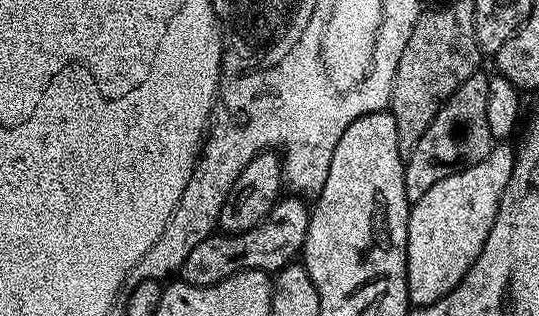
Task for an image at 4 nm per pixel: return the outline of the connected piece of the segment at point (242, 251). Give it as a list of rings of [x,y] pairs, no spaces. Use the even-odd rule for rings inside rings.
[[[286,198],[277,203],[267,218],[249,232],[213,234],[198,242],[198,246],[190,250],[186,262],[182,262],[178,273],[179,279],[183,283],[205,288],[230,278],[235,272],[262,270],[272,274],[279,269],[287,268],[301,255],[304,239],[308,233],[309,205],[299,199],[296,200]]]

